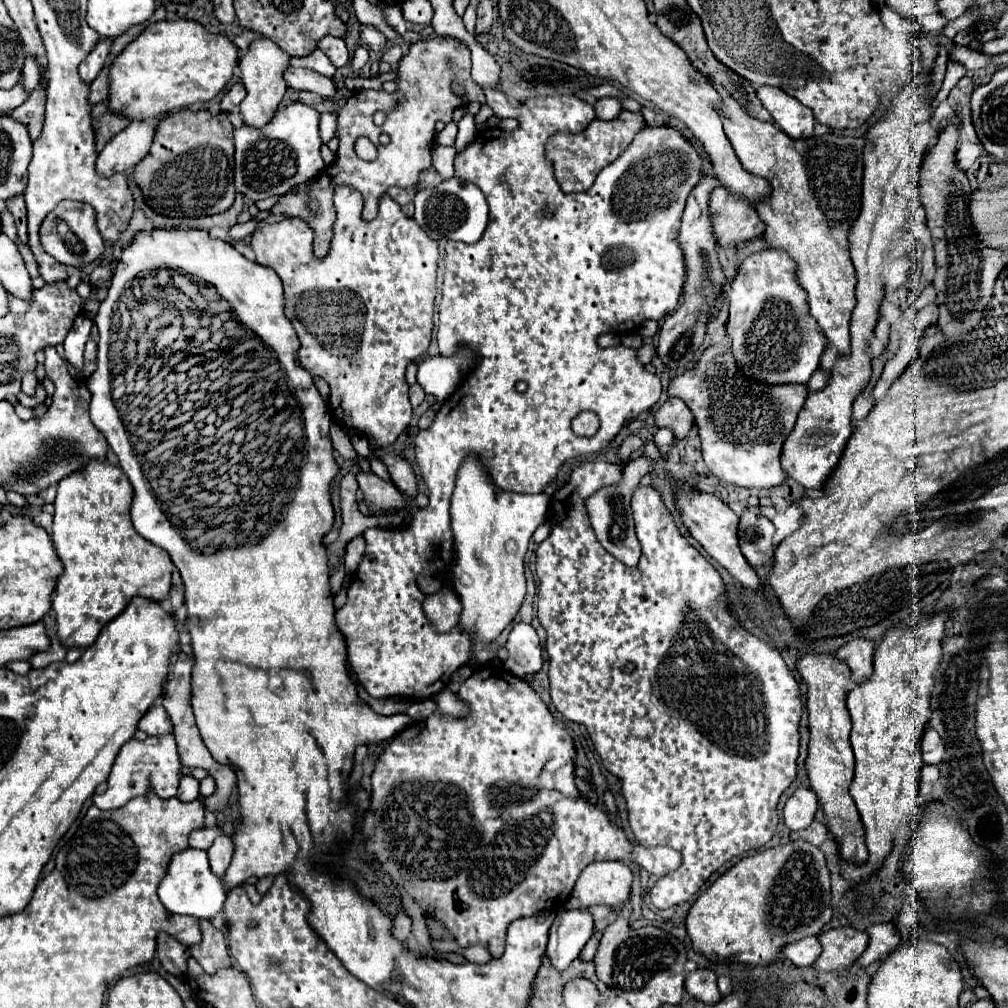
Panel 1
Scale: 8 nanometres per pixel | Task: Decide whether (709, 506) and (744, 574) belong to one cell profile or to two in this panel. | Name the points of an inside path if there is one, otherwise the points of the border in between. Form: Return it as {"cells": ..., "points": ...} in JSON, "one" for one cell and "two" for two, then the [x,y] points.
{"cells":"one","points":[[723,543]]}

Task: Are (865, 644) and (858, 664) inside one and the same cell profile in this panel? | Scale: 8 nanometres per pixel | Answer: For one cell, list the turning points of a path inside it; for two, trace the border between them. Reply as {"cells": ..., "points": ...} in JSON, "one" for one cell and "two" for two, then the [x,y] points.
{"cells":"one","points":[[865,664]]}

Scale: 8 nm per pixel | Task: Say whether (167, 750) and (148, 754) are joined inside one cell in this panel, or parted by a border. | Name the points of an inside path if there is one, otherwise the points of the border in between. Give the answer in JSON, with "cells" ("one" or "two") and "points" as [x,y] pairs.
{"cells":"one","points":[[157,753]]}

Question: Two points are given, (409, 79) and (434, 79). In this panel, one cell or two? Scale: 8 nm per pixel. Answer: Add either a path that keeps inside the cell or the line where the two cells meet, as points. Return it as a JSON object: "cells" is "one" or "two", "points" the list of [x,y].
{"cells":"one","points":[[423,73]]}

